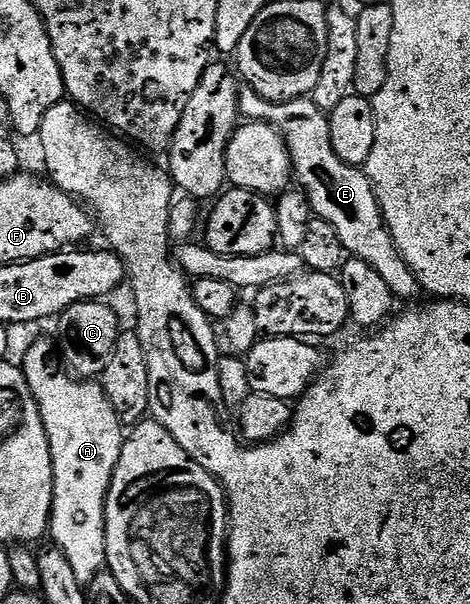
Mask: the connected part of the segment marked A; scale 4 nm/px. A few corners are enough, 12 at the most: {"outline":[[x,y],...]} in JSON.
{"outline":[[20,361],[52,451],[48,533],[86,587],[106,569],[124,422],[97,380]]}

